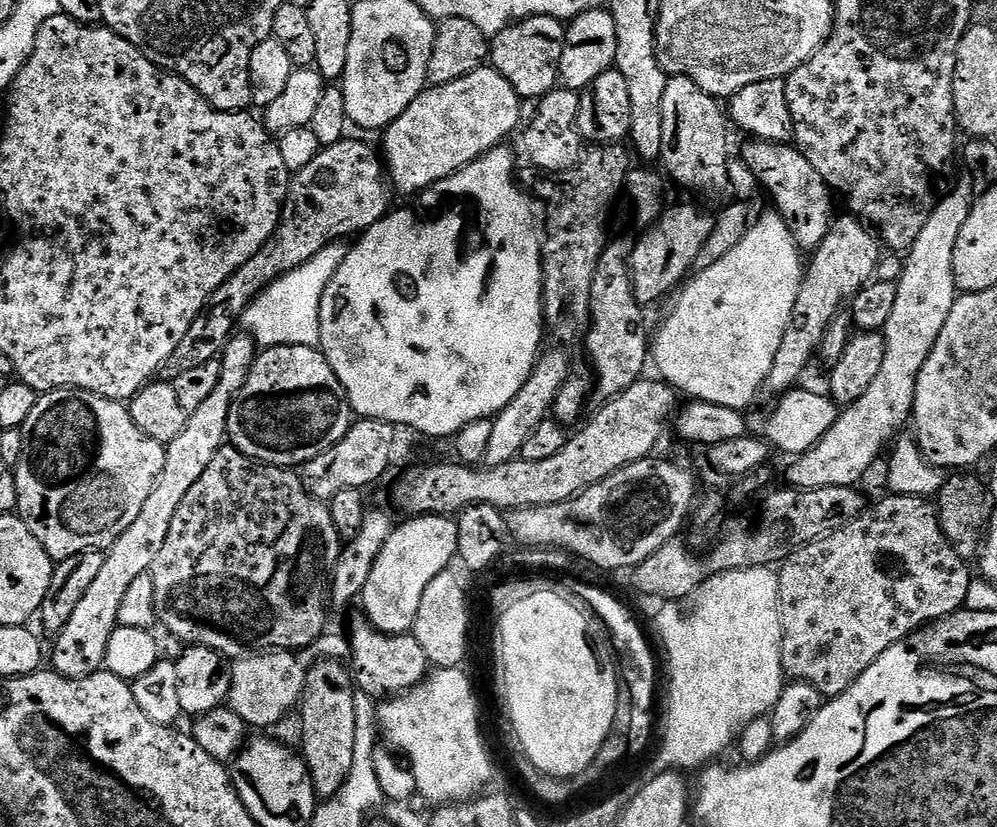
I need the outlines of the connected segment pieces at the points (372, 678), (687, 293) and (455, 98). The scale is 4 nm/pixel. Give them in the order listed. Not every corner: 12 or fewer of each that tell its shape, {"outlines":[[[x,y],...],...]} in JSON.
{"outlines":[[[358,616],[348,630],[359,691],[412,688],[430,665],[415,636]],[[779,212],[699,269],[650,348],[692,400],[762,392],[806,271]],[[491,66],[425,87],[384,132],[419,194],[503,145],[522,98]]]}

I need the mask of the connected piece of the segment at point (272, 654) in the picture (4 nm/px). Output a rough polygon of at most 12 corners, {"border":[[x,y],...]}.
{"border":[[288,650],[231,665],[227,707],[253,729],[299,705],[305,665]]}

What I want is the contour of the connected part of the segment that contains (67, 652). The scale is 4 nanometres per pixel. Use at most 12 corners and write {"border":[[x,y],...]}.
{"border":[[240,330],[214,394],[165,447],[166,466],[55,633],[50,668],[104,668],[118,610],[151,573],[190,486],[228,440],[258,345]]}

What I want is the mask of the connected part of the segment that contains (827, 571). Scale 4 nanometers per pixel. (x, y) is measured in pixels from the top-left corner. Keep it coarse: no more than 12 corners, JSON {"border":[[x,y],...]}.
{"border":[[888,494],[779,565],[781,665],[841,696],[964,608],[935,503]]}

